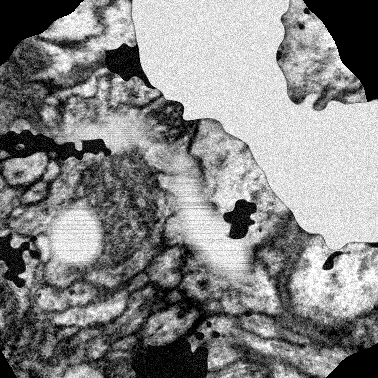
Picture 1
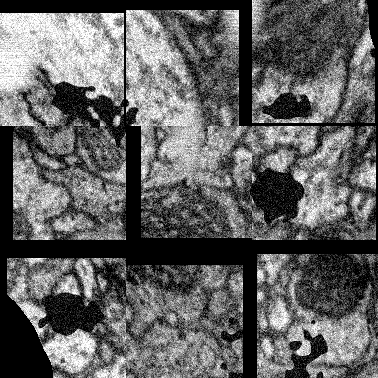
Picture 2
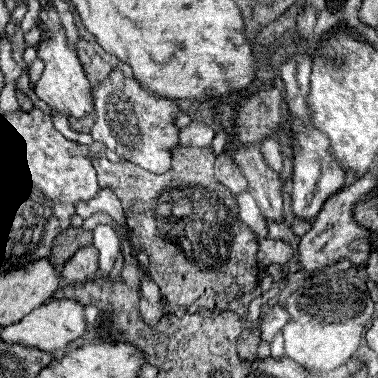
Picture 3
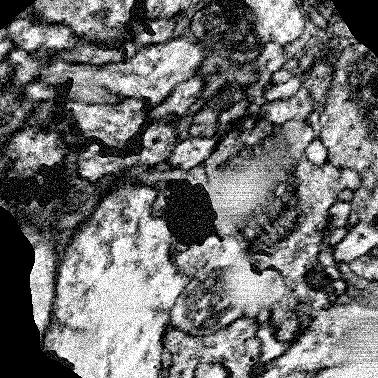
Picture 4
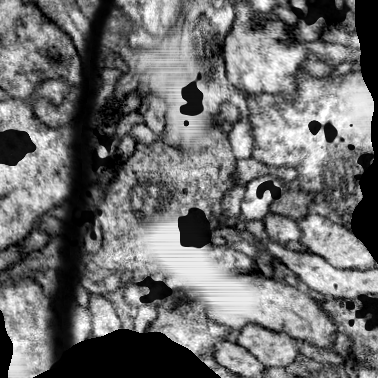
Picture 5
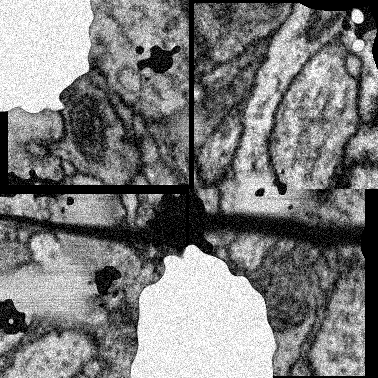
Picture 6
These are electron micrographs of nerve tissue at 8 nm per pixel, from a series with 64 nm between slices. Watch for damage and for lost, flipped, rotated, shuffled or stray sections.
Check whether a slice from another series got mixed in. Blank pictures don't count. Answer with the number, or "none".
none

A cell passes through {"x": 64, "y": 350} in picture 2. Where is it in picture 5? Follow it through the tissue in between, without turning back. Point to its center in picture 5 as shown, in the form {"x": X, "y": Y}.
{"x": 310, "y": 269}

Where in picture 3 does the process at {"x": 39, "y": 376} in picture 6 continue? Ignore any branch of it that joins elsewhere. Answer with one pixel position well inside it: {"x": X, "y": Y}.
{"x": 101, "y": 372}

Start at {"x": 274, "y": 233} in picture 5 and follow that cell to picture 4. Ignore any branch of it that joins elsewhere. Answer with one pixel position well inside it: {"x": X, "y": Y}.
{"x": 370, "y": 267}

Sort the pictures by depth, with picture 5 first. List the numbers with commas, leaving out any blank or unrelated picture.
5, 6, 3, 2, 4, 1

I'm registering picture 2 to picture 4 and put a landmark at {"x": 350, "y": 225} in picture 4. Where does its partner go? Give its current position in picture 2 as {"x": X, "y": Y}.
{"x": 112, "y": 299}

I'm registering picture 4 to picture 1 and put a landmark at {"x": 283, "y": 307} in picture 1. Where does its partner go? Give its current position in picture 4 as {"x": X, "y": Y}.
{"x": 84, "y": 117}

